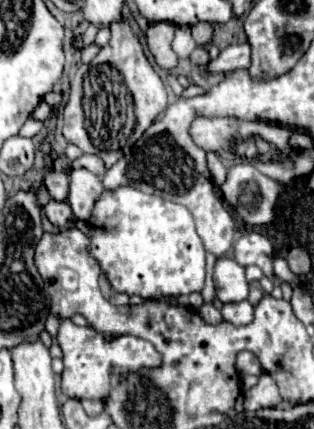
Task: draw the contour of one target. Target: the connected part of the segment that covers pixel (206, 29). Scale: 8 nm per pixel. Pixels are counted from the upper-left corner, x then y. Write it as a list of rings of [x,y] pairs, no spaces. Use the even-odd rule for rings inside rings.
[[[202,22],[192,24],[192,36],[194,36],[194,40],[196,40],[198,46],[204,46],[210,40],[210,34],[212,34],[210,24],[202,24]]]

